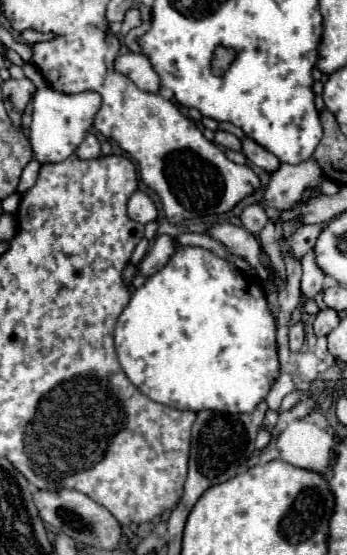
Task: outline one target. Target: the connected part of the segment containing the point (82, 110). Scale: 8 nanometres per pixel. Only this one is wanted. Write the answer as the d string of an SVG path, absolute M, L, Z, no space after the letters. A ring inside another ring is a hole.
M45 87L35 91L33 95L33 121L29 127L29 143L33 157L45 163L61 163L69 155L75 153L79 143L83 143L85 135L93 127L93 119L101 107L99 93L95 91L81 91L81 93L61 93L53 87Z

